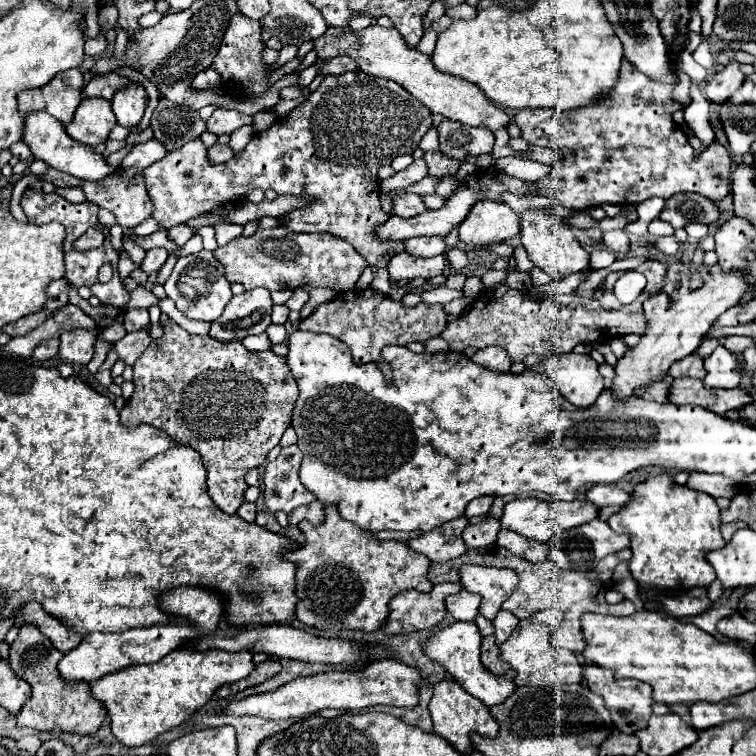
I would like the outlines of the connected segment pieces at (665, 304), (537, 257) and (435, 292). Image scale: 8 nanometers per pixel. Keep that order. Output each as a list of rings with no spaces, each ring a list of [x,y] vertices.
[[[675,262],[667,270],[667,280],[663,292],[645,300],[643,310],[647,318],[647,330],[641,336],[637,346],[631,346],[623,358],[619,358],[615,366],[615,378],[607,386],[617,402],[625,402],[635,396],[637,388],[647,388],[655,382],[665,380],[669,366],[685,356],[693,354],[693,350],[701,344],[701,336],[711,328],[711,324],[731,306],[739,302],[739,298],[749,290],[749,284],[741,278],[741,272],[719,272],[719,268],[701,266],[701,276],[705,280],[703,288],[697,292],[689,292],[687,280],[687,264]]]
[[[527,210],[521,220],[521,244],[527,250],[529,260],[545,270],[555,282],[565,280],[571,274],[585,274],[589,270],[589,252],[581,248],[575,232],[561,224],[557,218],[549,216],[545,210]]]
[[[439,286],[439,288],[433,288],[433,290],[425,290],[421,292],[421,300],[423,302],[451,302],[457,298],[457,290],[451,290],[451,288],[445,288],[445,286]]]

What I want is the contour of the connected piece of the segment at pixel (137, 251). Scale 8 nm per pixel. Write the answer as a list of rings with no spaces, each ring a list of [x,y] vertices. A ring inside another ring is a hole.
[[[125,232],[125,234],[123,234],[123,250],[131,256],[131,260],[133,260],[133,262],[141,264],[143,256],[145,256],[145,250],[133,242],[133,238],[129,236],[129,232]]]

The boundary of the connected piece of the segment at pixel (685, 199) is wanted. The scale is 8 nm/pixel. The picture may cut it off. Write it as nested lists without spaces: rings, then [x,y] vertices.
[[[681,194],[665,202],[659,220],[669,222],[673,228],[683,228],[689,222],[713,224],[719,220],[719,208],[717,204],[709,204],[709,200],[705,200],[703,196]]]

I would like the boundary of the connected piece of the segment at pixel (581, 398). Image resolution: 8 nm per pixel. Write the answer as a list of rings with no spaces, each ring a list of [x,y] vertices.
[[[561,354],[553,360],[543,362],[543,368],[547,372],[547,376],[555,382],[557,390],[577,408],[589,408],[591,404],[595,404],[597,396],[603,392],[605,388],[605,380],[599,374],[599,364],[589,356],[589,354]]]

